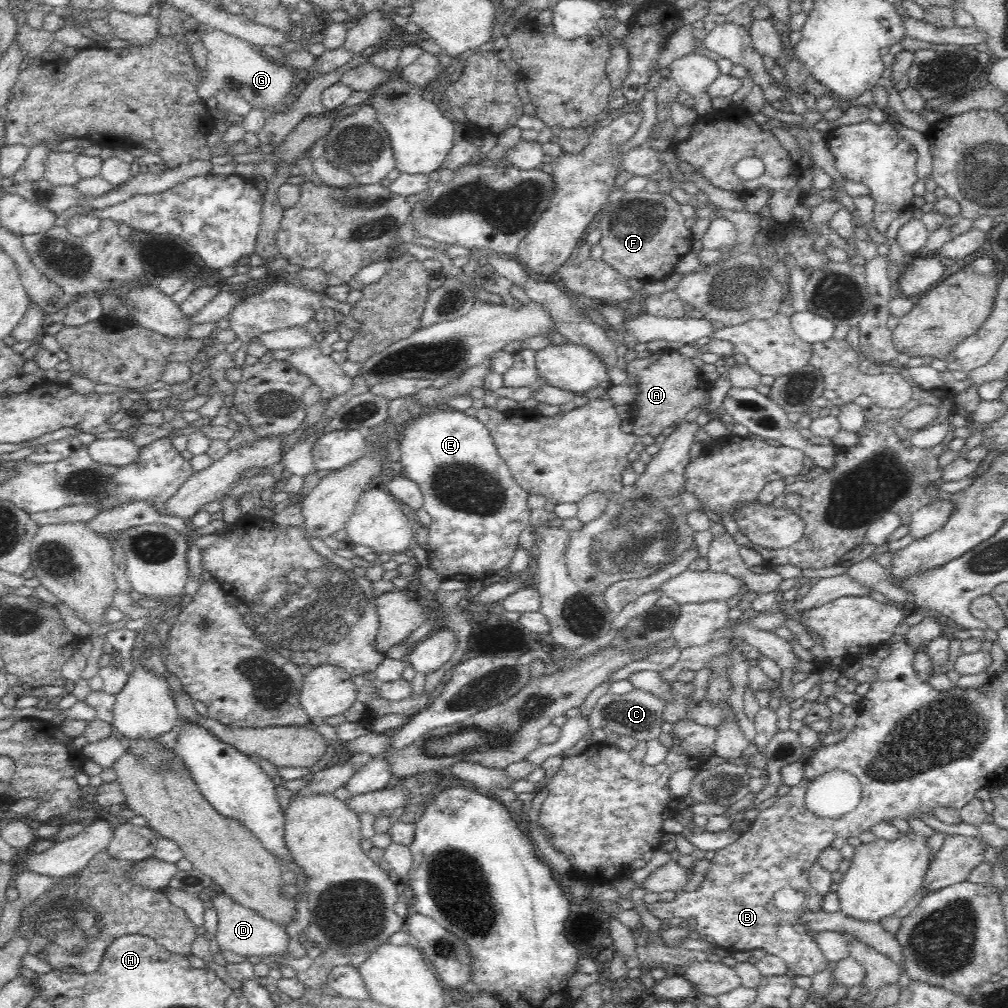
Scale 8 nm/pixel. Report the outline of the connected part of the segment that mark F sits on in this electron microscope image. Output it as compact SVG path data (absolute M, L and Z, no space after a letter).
M650 192L624 193L614 204L607 203L597 216L595 226L602 233L600 246L606 264L626 279L644 282L663 281L675 272L675 264L688 252L694 242L691 230L685 226L684 207L669 194Z

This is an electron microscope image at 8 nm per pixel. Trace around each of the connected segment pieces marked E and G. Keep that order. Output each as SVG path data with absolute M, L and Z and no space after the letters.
M452 408L420 413L406 426L399 449L403 472L421 490L423 508L431 516L425 549L434 573L440 575L442 581L460 580L474 589L485 578L508 568L520 546L519 534L529 526L529 494L512 478L482 422Z
M214 28L207 31L201 41L205 46L206 75L196 90L196 97L205 100L218 93L236 92L252 108L262 110L266 119L289 108L291 90L296 86L296 70L256 53L249 42Z

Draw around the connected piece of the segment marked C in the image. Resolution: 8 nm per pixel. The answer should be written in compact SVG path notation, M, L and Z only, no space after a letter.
M632 690L626 695L612 693L604 694L589 713L590 726L592 729L600 728L604 723L616 734L631 736L637 741L652 740L658 738L661 729L660 724L664 722L663 711L665 703L658 697L644 690Z

